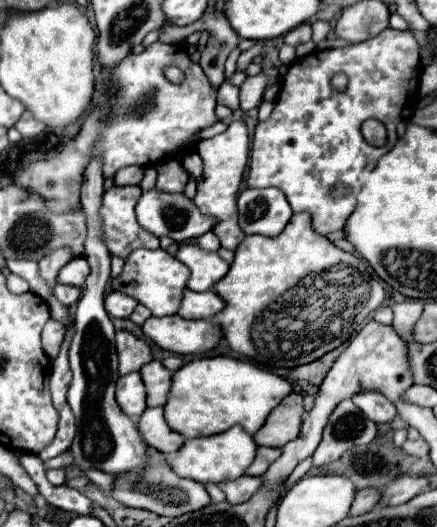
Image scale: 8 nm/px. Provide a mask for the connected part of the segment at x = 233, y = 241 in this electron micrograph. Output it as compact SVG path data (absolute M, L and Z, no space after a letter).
M240 119L240 121L232 121L224 133L212 139L200 141L196 149L204 161L204 181L198 183L198 193L194 203L200 209L200 213L216 219L212 233L216 233L216 237L220 239L220 245L230 251L234 251L240 245L240 241L246 237L246 233L238 225L236 199L238 199L238 189L246 171L246 163L248 163L248 147L250 147L250 141L246 133L246 123Z

